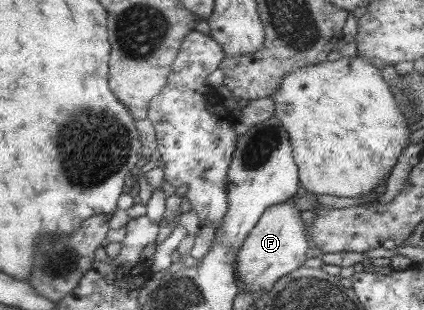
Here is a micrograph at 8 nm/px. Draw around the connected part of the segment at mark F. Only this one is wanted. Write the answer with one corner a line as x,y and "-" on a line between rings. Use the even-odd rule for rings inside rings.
294,199
277,203
263,211
257,225
247,234
236,253
237,275
247,291
268,292
279,278
297,270
305,259
303,255
307,251
307,241
303,235
299,211
293,209
291,202

